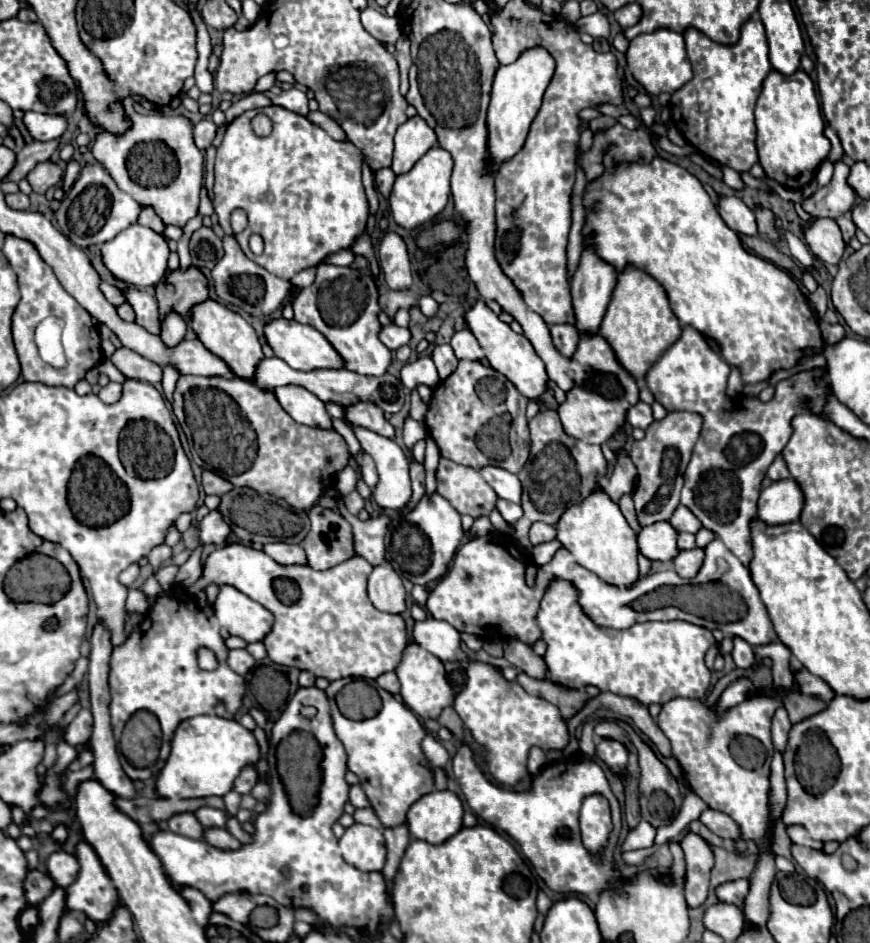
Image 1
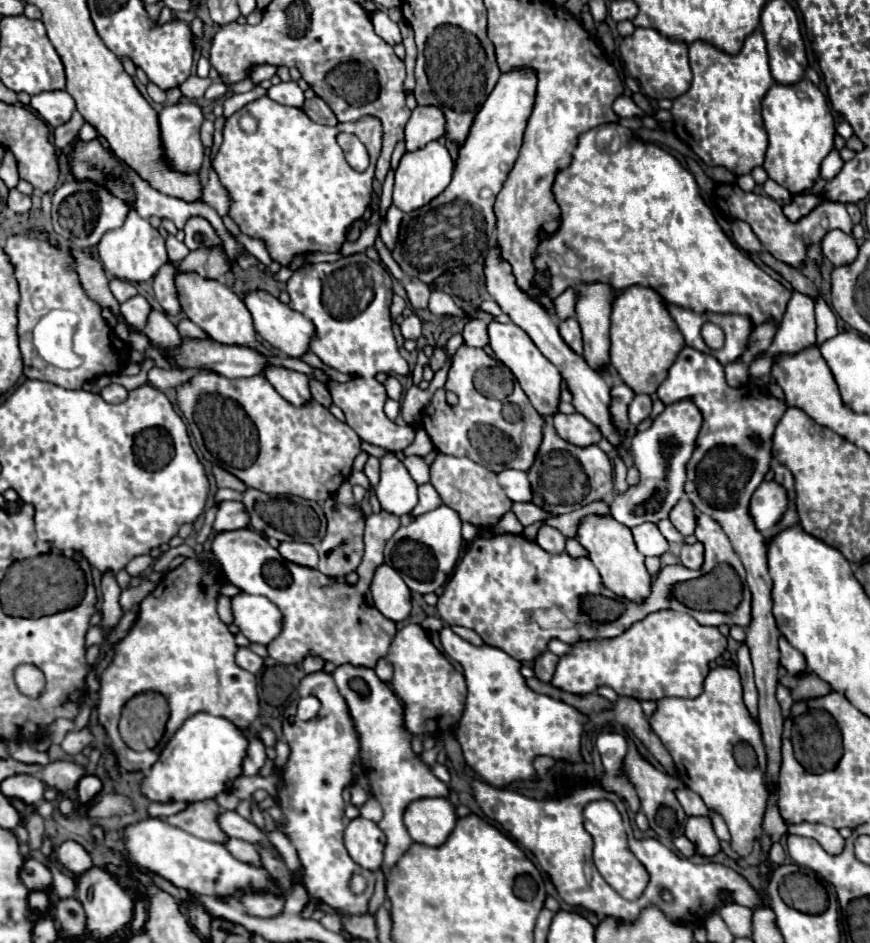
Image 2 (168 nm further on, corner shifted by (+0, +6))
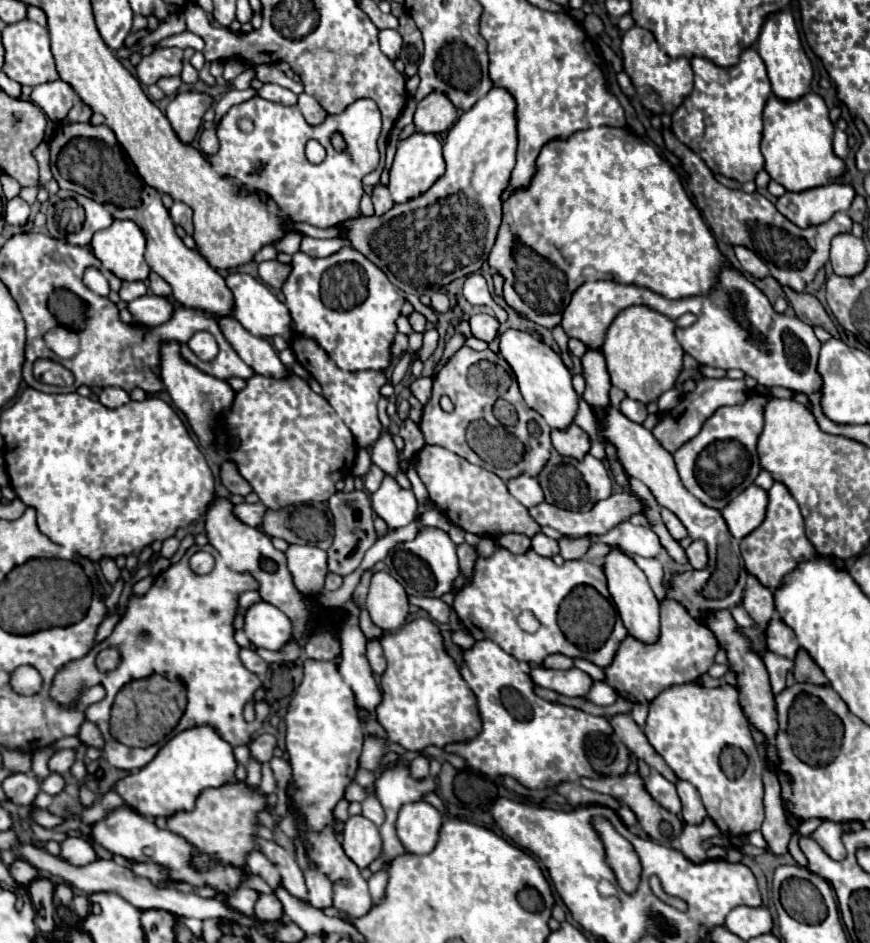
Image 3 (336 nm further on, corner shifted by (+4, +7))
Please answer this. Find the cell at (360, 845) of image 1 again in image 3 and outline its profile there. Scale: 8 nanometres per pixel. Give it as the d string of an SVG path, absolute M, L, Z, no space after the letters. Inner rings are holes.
M350 816L342 832L342 848L346 856L358 866L368 868L382 852L382 838L378 826L364 816Z

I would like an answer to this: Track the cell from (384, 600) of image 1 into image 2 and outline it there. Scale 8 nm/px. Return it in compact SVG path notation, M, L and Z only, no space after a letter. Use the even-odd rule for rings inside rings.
M384 563L376 567L372 585L370 585L370 593L372 593L372 601L376 609L384 617L398 623L410 615L410 609L412 609L410 589L402 581L400 573L396 573L396 569L392 569L390 565Z

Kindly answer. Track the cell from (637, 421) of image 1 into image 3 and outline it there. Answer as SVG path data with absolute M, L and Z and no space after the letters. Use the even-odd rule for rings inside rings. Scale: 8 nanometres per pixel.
M624 398L624 400L622 400L620 412L622 412L626 418L630 418L632 422L638 422L638 424L642 424L642 422L646 420L646 416L648 416L646 406L644 406L642 402L630 400L630 398Z

